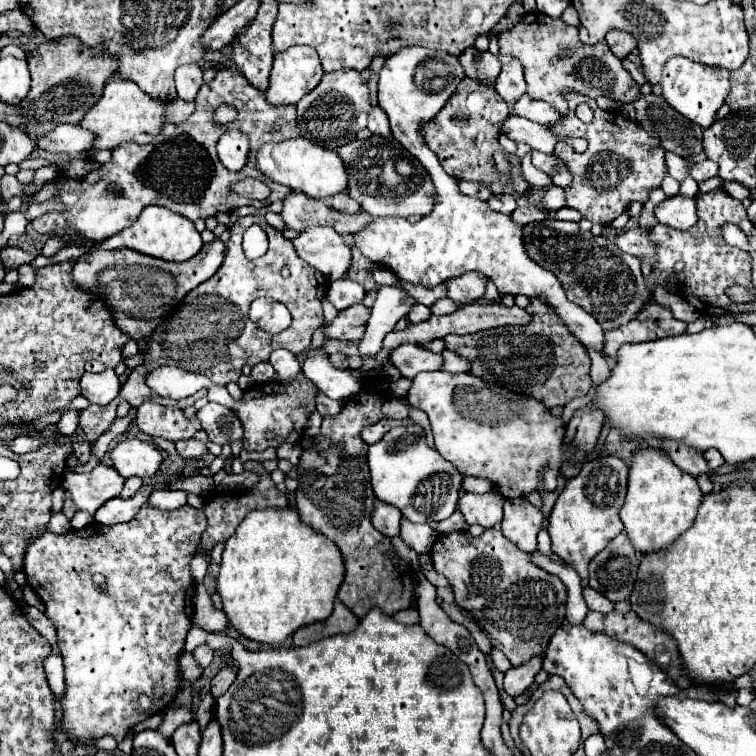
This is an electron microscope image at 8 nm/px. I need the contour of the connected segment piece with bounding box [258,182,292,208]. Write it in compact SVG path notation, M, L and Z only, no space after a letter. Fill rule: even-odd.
M270 182L270 190L272 190L270 198L264 200L264 202L258 202L260 208L262 208L262 206L268 206L268 204L272 204L272 202L276 202L276 200L284 200L284 196L290 196L290 194L292 194L292 188L282 186L282 184L276 184L276 182Z

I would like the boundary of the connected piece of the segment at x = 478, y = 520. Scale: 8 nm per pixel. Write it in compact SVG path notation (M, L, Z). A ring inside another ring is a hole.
M492 490L486 494L468 494L464 492L458 500L458 508L464 514L468 524L480 524L484 528L494 528L502 522L504 496Z

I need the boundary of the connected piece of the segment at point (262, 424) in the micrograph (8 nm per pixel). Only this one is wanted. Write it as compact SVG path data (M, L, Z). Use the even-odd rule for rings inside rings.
M294 380L292 384L262 384L256 388L250 388L244 392L242 400L234 400L226 386L210 384L208 388L208 400L220 402L228 408L232 408L238 418L244 424L244 438L258 438L258 444L268 444L268 446L280 446L284 442L298 442L300 434L304 430L304 424L308 420L308 414L314 412L314 396L318 388L310 380ZM274 430L276 438L268 440L266 432Z

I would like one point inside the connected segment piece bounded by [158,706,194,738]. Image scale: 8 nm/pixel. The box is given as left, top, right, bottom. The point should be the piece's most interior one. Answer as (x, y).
(175, 715)

